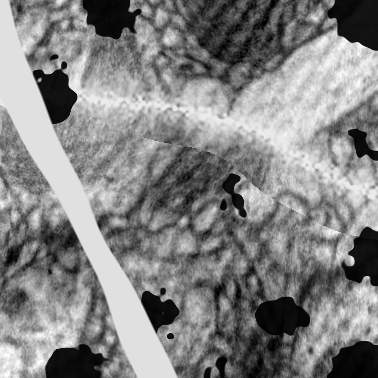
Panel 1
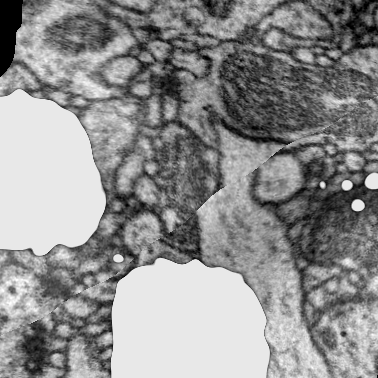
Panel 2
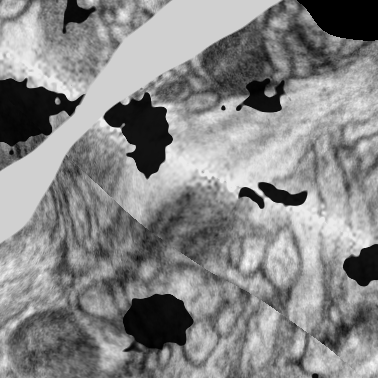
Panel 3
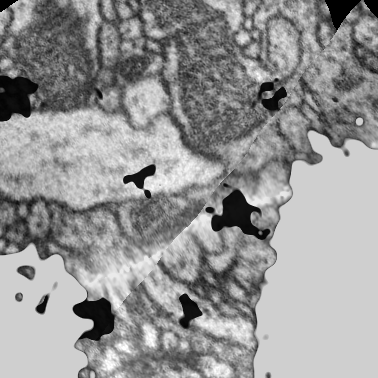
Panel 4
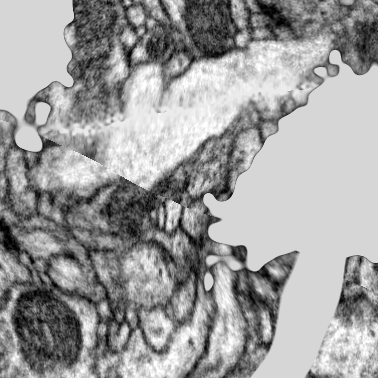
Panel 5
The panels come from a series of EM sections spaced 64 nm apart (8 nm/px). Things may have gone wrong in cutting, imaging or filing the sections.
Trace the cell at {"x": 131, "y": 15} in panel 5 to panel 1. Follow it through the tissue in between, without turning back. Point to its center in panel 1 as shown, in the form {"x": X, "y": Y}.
{"x": 172, "y": 37}

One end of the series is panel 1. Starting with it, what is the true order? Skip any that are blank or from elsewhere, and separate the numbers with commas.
1, 2, 4, 3, 5

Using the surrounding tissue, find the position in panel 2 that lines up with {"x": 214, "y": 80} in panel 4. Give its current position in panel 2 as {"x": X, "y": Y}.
{"x": 298, "y": 95}

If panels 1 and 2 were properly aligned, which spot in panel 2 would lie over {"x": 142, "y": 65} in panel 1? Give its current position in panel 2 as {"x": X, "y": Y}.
{"x": 327, "y": 135}

